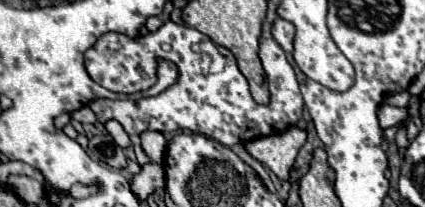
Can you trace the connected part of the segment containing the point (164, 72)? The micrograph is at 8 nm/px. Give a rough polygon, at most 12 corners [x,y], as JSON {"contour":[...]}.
{"contour":[[159,62],[157,84],[145,92],[127,95],[136,101],[157,96],[177,82],[175,64]]}

